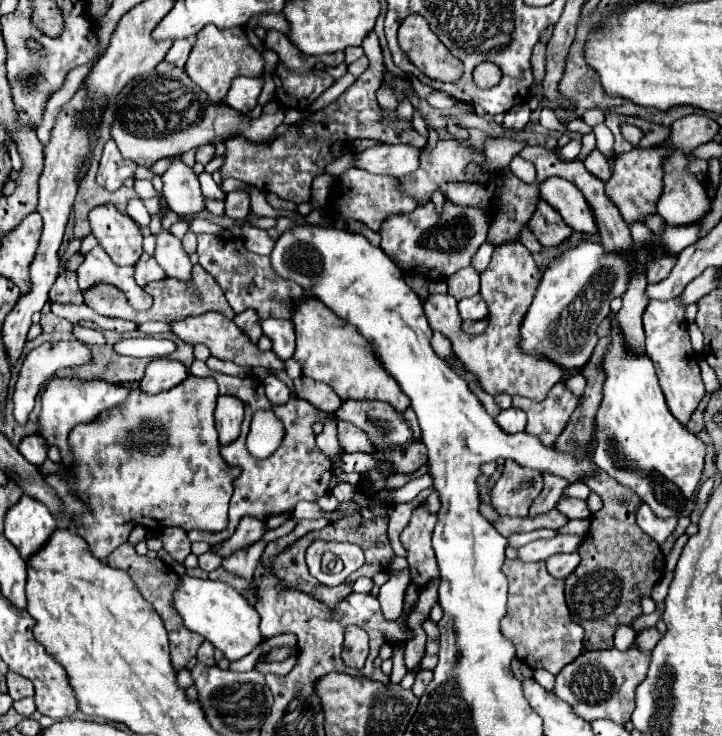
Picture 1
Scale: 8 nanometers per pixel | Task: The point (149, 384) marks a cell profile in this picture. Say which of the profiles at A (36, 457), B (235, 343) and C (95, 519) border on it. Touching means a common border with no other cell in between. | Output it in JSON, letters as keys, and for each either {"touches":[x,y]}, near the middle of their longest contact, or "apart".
{"A":"apart","B":{"touches":[178,361]},"C":{"touches":[161,392]}}

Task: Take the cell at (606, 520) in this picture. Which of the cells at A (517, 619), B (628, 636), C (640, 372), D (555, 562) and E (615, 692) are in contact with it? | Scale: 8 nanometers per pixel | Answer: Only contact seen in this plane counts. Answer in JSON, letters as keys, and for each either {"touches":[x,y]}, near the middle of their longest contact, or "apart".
{"A":{"touches":[570,615]},"B":{"touches":[615,632]},"C":{"touches":[619,482]},"D":{"touches":[577,564]},"E":{"touches":[598,649]}}

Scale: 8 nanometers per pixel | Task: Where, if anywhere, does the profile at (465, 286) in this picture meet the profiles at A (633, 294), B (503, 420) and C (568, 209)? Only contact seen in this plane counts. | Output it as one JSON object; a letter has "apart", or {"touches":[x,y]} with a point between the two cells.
{"A":"apart","B":"apart","C":"apart"}

